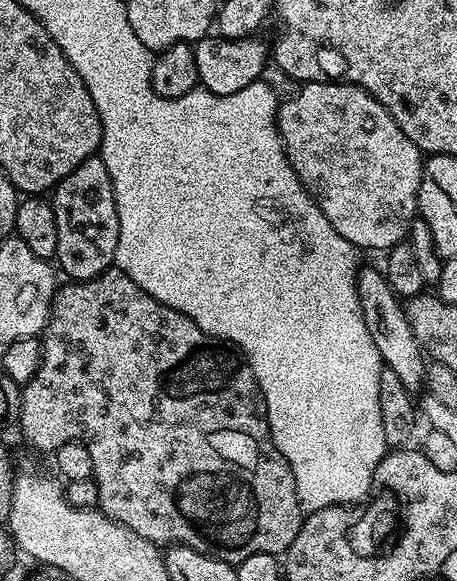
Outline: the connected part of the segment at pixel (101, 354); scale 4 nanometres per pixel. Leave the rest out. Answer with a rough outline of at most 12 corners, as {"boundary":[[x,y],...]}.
{"boundary":[[111,268],[18,426],[97,509],[231,564],[304,511],[241,350]]}

